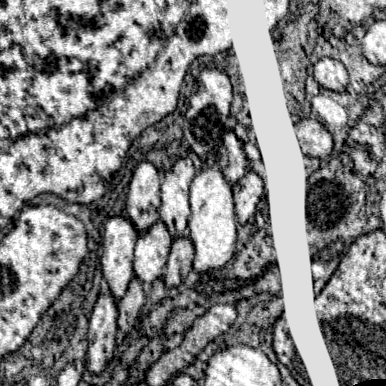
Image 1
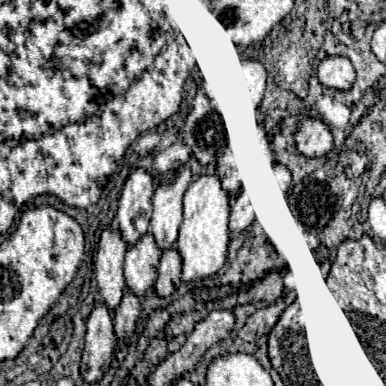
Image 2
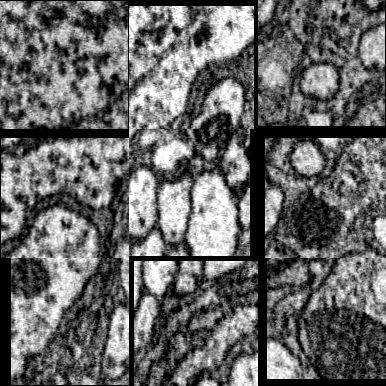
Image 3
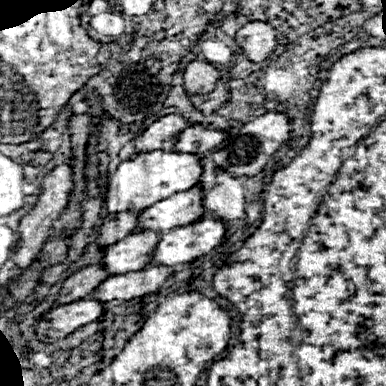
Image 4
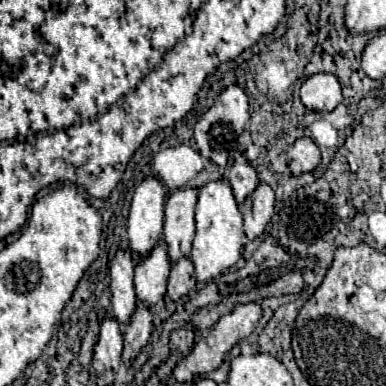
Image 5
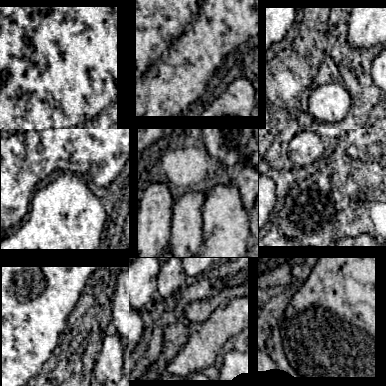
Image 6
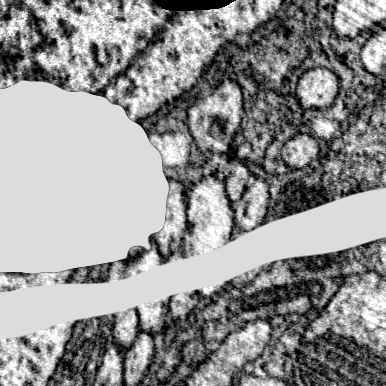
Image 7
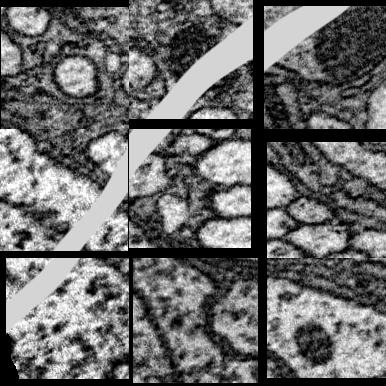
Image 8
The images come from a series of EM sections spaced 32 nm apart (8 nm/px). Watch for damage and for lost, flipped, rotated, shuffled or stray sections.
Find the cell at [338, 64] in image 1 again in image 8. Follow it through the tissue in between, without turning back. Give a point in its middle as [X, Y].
[75, 75]

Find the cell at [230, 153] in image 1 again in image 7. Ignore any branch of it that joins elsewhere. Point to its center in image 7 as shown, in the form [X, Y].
[237, 173]

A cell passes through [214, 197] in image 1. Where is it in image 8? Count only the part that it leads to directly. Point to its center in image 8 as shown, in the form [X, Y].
[227, 162]

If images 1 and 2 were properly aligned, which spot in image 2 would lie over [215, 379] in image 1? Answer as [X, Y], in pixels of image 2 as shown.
[214, 383]

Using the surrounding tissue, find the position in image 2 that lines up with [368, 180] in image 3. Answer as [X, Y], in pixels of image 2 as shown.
[375, 164]

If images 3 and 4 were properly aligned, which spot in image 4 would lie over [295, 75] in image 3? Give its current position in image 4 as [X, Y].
[273, 61]

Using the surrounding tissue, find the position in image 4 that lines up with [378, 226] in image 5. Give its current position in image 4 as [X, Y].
[108, 25]

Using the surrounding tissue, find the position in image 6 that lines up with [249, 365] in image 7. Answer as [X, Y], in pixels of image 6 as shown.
[235, 343]

